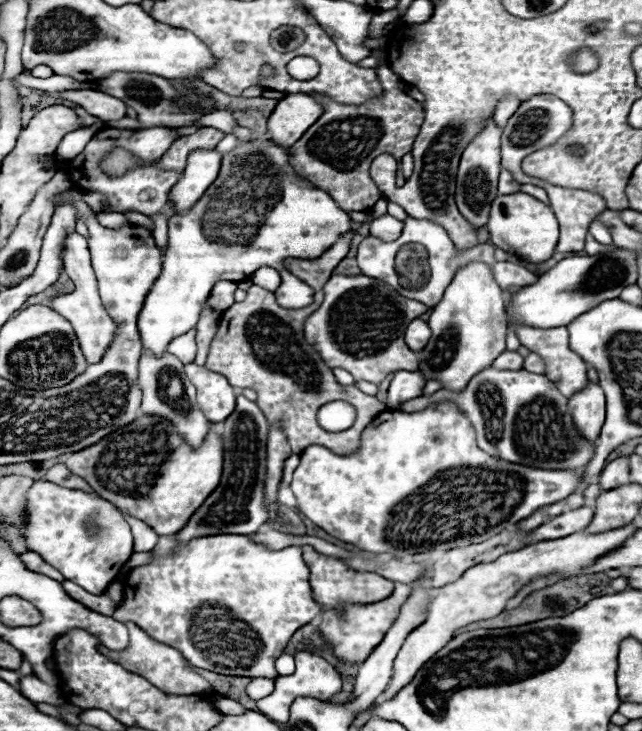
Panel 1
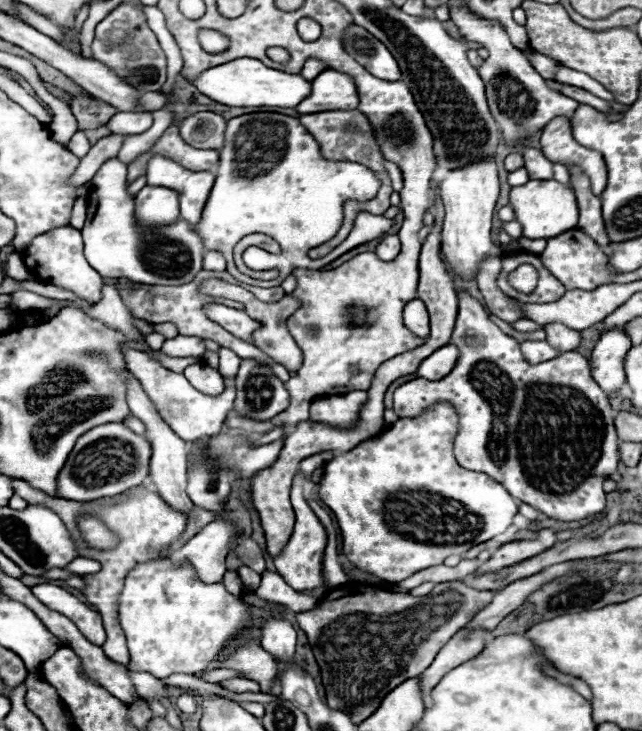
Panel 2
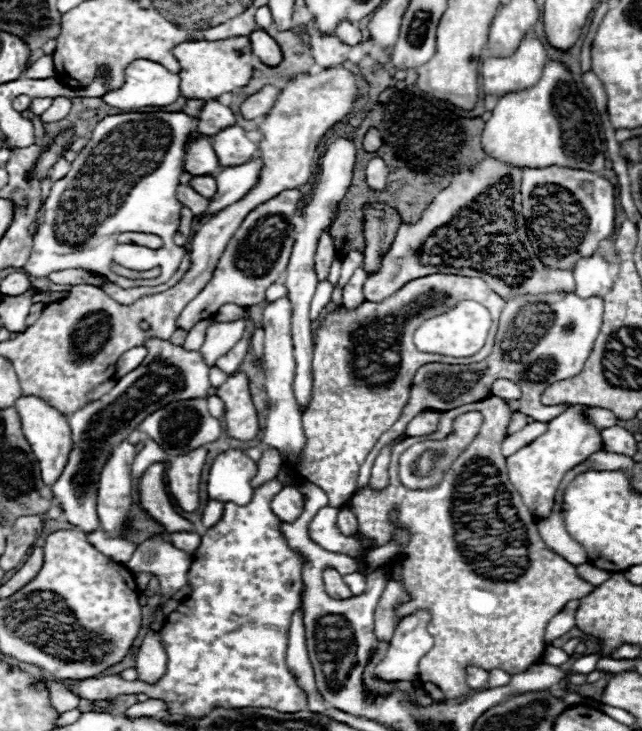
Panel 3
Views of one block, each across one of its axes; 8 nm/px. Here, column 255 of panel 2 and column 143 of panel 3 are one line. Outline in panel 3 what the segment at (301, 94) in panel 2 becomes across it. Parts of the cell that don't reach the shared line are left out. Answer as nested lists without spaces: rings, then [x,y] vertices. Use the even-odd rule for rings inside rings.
[[[134,60],[124,70],[124,84],[102,96],[116,108],[168,106],[180,96],[180,76],[168,72],[162,64],[150,60]]]

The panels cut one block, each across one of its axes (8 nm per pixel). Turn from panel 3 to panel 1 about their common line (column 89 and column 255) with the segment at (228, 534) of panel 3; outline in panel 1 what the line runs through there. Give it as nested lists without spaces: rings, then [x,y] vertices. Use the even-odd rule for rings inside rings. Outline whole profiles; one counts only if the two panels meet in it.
[[[254,678],[246,686],[246,692],[252,700],[260,700],[262,696],[268,696],[272,690],[274,690],[274,680],[266,680],[266,678]]]

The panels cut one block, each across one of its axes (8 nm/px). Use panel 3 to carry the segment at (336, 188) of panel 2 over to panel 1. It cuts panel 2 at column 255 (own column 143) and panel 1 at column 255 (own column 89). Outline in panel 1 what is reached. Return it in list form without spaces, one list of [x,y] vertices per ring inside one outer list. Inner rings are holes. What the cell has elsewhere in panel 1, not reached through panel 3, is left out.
[[[270,140],[238,142],[238,146],[236,146],[234,152],[224,154],[218,180],[206,190],[206,194],[204,194],[186,214],[182,214],[182,216],[172,216],[172,218],[168,220],[168,248],[166,248],[164,260],[162,260],[162,272],[160,272],[158,280],[154,282],[152,290],[148,292],[146,302],[144,302],[144,308],[142,308],[140,316],[138,316],[138,330],[140,330],[140,338],[142,338],[142,348],[146,348],[146,350],[148,350],[152,356],[156,356],[156,358],[162,356],[162,354],[166,352],[168,344],[170,344],[176,336],[186,334],[190,328],[194,328],[194,326],[198,324],[198,316],[200,316],[202,304],[208,300],[208,294],[210,294],[212,286],[214,286],[218,280],[236,280],[236,282],[242,282],[242,280],[246,280],[252,272],[256,272],[256,270],[262,268],[262,266],[272,266],[272,268],[276,268],[276,270],[280,272],[280,276],[282,276],[282,284],[280,284],[280,288],[276,290],[276,294],[278,294],[276,300],[278,300],[280,306],[296,310],[296,308],[304,308],[304,306],[308,306],[308,304],[312,302],[312,294],[314,294],[312,288],[310,288],[308,284],[304,284],[302,280],[298,280],[296,276],[292,276],[292,274],[282,266],[282,260],[284,260],[284,258],[306,258],[306,260],[318,258],[326,248],[330,248],[330,244],[334,244],[334,240],[338,240],[338,236],[342,236],[342,232],[346,232],[346,228],[350,226],[350,216],[348,216],[348,212],[340,210],[338,204],[336,204],[326,192],[322,192],[320,188],[316,188],[316,186],[312,186],[312,184],[302,184],[302,186],[298,186],[296,182],[290,182],[290,180],[292,180],[292,178],[288,178],[288,154],[286,154],[284,148],[278,148],[276,144],[270,144]]]

